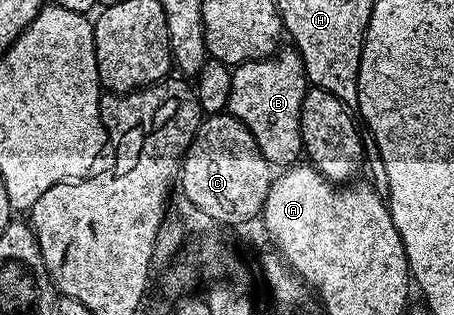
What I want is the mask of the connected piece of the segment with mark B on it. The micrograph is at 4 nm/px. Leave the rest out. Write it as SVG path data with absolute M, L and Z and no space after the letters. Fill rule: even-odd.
M288 49L284 55L279 54L272 54L266 59L252 59L232 70L227 111L237 117L249 133L253 133L257 149L261 149L272 168L286 169L298 164L303 155L301 101L309 84L299 52Z

